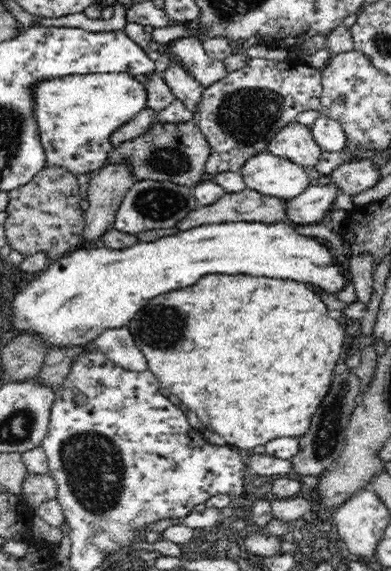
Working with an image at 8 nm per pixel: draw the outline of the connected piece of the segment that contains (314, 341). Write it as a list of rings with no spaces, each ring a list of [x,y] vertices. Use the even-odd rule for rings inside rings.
[[[208,274],[200,278],[193,286],[179,288],[176,291],[153,297],[126,326],[131,331],[135,344],[145,356],[148,369],[159,379],[159,382],[165,388],[169,388],[171,394],[175,394],[191,412],[195,412],[207,428],[211,428],[213,432],[223,436],[227,445],[244,452],[255,448],[255,446],[265,445],[273,438],[301,436],[309,430],[311,416],[317,412],[319,404],[323,402],[323,398],[329,392],[331,376],[337,366],[343,338],[345,338],[343,328],[337,324],[337,320],[333,320],[329,316],[327,306],[305,284],[299,284],[295,280],[275,279],[268,276],[257,278],[257,276],[249,276],[248,274]]]

